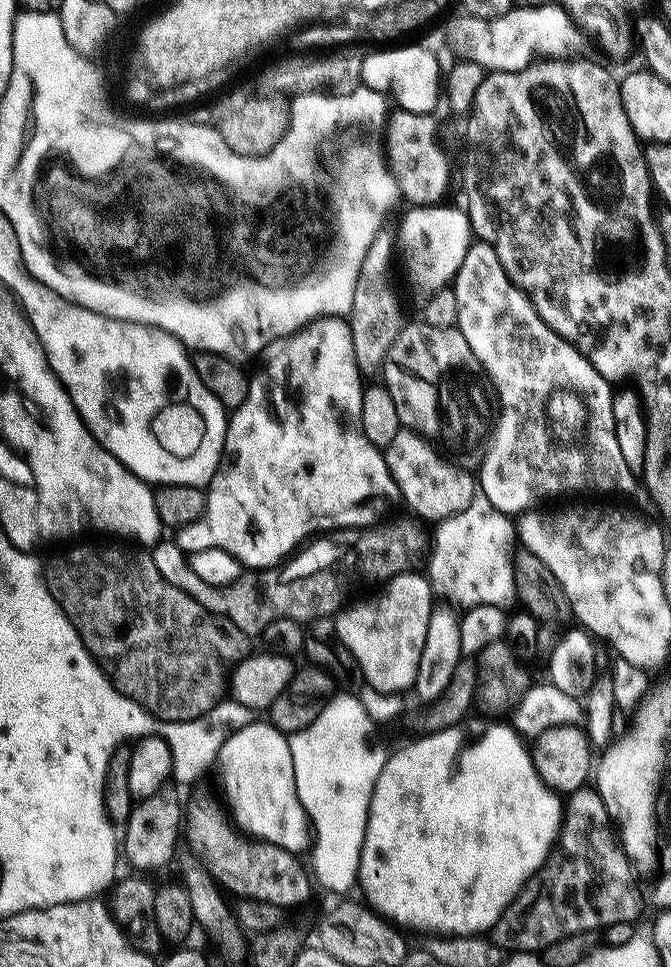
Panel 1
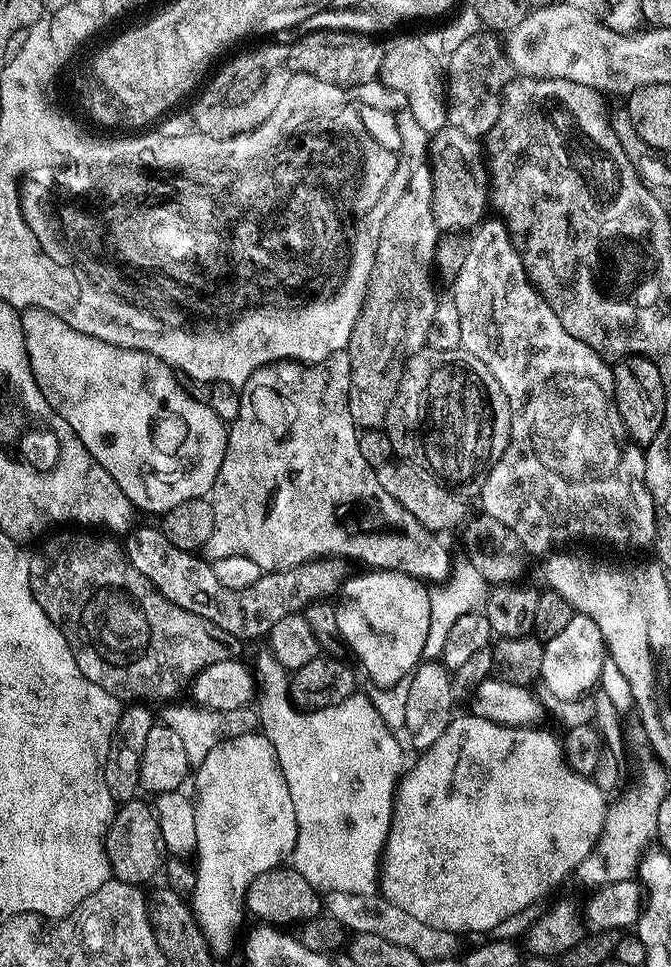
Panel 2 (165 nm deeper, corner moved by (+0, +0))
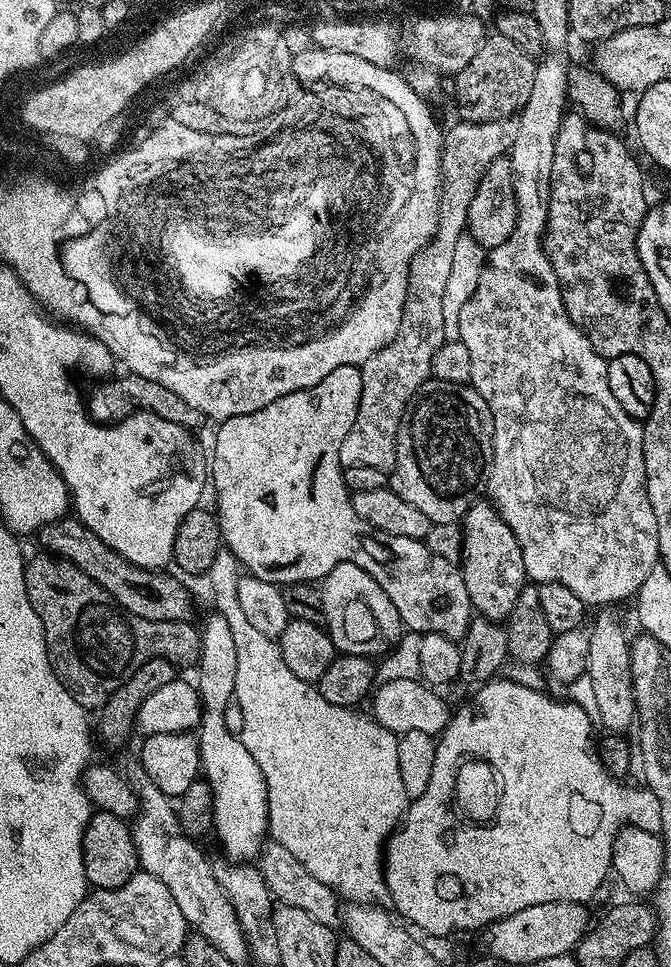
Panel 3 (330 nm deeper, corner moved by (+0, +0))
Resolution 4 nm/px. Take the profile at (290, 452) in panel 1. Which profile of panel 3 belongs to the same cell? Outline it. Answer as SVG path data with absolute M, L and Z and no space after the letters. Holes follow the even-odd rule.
M354 364L338 366L338 370L330 370L322 382L306 390L286 394L270 402L270 406L262 406L262 410L219 421L212 456L210 452L210 484L216 487L214 511L220 522L223 547L236 555L247 575L277 586L320 582L334 566L351 561L367 569L384 585L405 629L421 634L442 632L451 640L459 641L474 615L463 571L458 571L452 580L412 580L416 572L408 572L408 568L416 568L416 552L420 552L421 541L377 534L354 510L348 487L344 485L340 447L342 438L346 438L350 426L354 426L361 398L360 368Z

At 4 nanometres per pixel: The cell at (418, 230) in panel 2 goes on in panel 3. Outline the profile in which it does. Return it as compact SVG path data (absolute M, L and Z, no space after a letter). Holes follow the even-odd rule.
M516 120L492 122L456 122L443 133L440 146L440 210L436 217L436 233L432 241L419 248L408 264L408 300L404 304L402 326L398 334L382 350L372 353L360 368L362 374L362 398L358 402L358 414L354 426L342 438L340 466L374 466L388 474L396 466L396 435L400 423L406 419L412 397L420 391L420 385L429 379L432 356L446 339L443 318L443 295L450 280L455 246L465 235L467 210L474 198L476 187L484 171L495 159L512 148Z

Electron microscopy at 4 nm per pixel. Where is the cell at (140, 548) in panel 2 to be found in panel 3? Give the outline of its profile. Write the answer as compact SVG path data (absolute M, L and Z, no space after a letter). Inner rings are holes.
M65 518L63 520L55 520L50 522L45 528L41 528L38 533L38 539L45 553L53 556L59 556L62 560L68 560L74 566L78 566L78 570L82 570L88 577L98 586L102 586L102 590L106 590L108 595L123 611L129 612L131 616L138 618L146 618L147 620L188 620L192 612L192 600L188 597L188 592L184 589L185 581L183 579L175 580L169 573L164 570L149 570L147 568L139 568L134 566L126 558L122 558L110 546L106 546L106 542L102 542L102 538L98 538L98 534L94 534L88 527L75 518Z

